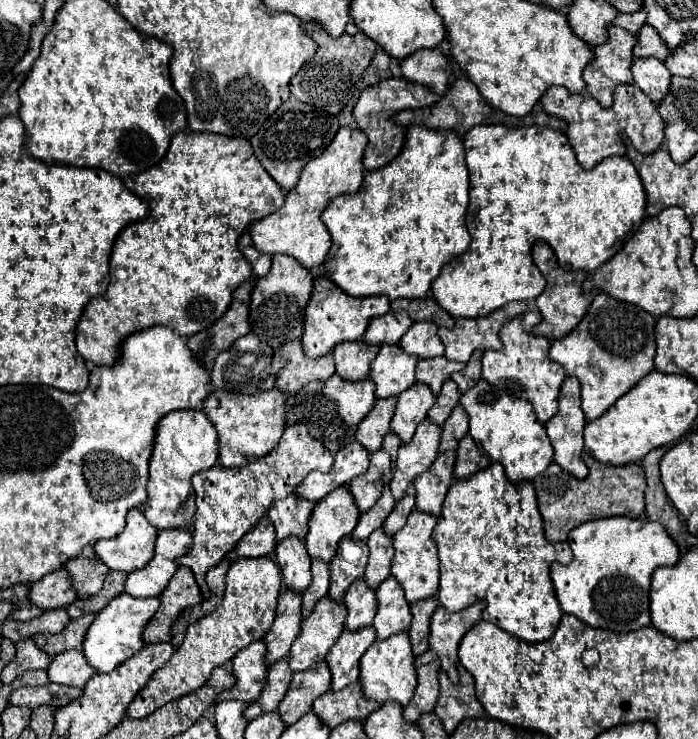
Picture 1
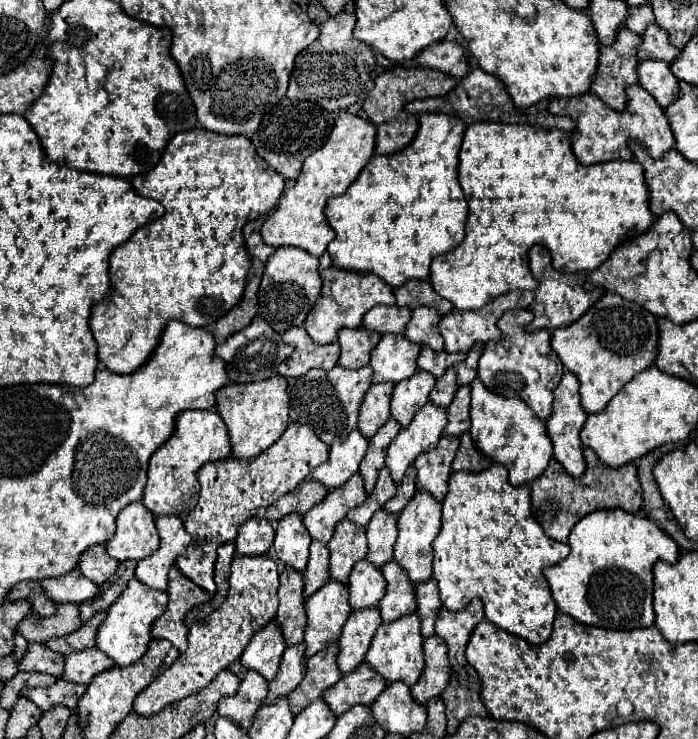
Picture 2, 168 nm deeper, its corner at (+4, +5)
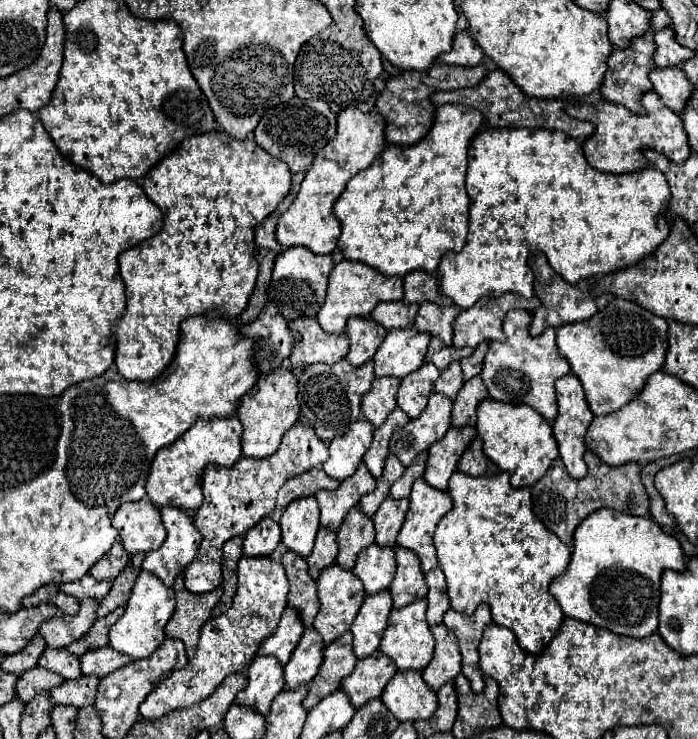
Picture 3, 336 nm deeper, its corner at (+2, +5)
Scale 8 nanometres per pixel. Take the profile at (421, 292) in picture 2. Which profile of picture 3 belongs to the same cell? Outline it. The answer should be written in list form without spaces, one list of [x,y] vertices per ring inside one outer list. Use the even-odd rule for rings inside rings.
[[[413,271],[405,275],[405,297],[403,303],[417,303],[421,305],[423,301],[439,303],[439,305],[451,305],[453,301],[441,293],[435,275],[427,271]]]

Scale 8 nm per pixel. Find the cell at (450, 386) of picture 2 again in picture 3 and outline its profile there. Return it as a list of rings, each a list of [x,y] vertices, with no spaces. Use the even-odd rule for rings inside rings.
[[[453,361],[447,369],[441,371],[439,379],[435,381],[435,391],[455,399],[455,395],[463,387],[463,383],[465,381],[463,381],[463,373],[461,373],[461,365],[459,365],[459,361]]]

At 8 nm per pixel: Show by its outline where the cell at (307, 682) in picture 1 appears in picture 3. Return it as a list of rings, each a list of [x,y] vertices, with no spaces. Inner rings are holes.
[[[347,631],[339,639],[335,639],[329,647],[325,647],[325,661],[311,681],[309,695],[303,701],[303,707],[309,711],[313,709],[323,697],[331,695],[341,687],[341,681],[353,671],[357,657],[351,645],[351,633]]]

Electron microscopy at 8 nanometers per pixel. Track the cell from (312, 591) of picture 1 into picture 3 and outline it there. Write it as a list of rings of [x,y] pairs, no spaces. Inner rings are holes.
[[[321,527],[319,533],[317,533],[317,539],[315,539],[315,547],[313,547],[311,555],[307,557],[309,573],[311,573],[313,579],[319,577],[323,567],[329,567],[335,561],[337,547],[339,547],[337,545],[337,533],[331,531],[331,529]]]

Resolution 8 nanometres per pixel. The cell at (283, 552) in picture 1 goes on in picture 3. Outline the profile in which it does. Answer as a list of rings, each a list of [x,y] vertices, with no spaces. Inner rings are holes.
[[[301,497],[299,501],[291,501],[291,505],[285,507],[281,515],[281,541],[287,545],[287,549],[299,553],[301,557],[307,557],[313,549],[315,535],[319,531],[319,505],[315,497]]]

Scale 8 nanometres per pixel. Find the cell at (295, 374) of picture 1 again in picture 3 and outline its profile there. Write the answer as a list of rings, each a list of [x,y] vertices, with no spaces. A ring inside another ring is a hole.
[[[299,317],[293,323],[293,331],[299,337],[291,351],[295,367],[307,367],[311,363],[337,363],[349,353],[349,337],[345,333],[325,333],[317,319]]]

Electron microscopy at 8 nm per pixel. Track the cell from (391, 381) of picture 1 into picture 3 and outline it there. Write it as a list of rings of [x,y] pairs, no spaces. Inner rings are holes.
[[[415,327],[409,329],[391,329],[377,349],[375,377],[399,377],[417,371],[425,363],[429,333],[421,333]]]

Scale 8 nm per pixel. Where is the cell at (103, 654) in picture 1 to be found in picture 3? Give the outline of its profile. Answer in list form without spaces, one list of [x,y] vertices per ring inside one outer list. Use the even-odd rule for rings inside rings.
[[[141,571],[135,585],[131,599],[127,601],[125,615],[111,627],[109,643],[119,653],[129,653],[133,659],[147,659],[163,641],[165,641],[165,625],[175,611],[175,593],[167,587],[157,575],[149,571]]]

